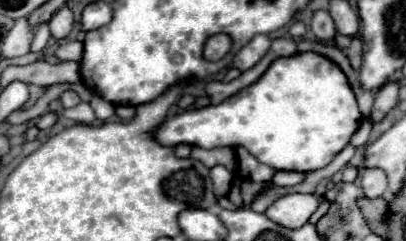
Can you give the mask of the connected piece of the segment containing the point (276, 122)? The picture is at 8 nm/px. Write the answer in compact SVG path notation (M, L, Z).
M307 51L275 59L251 87L245 87L243 91L231 95L231 99L225 99L219 105L189 109L181 115L175 115L173 119L165 119L165 123L155 131L155 139L169 147L175 147L179 143L197 145L203 149L245 147L261 163L277 171L307 173L329 165L331 159L349 143L351 135L359 129L361 121L363 115L357 107L357 99L341 67L319 53Z

